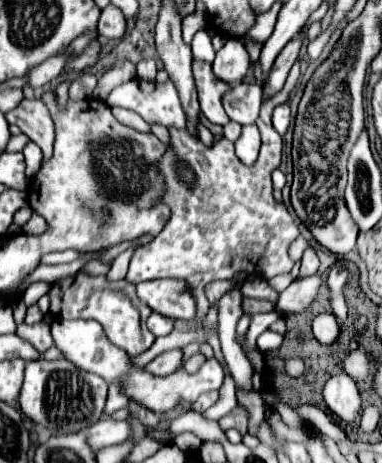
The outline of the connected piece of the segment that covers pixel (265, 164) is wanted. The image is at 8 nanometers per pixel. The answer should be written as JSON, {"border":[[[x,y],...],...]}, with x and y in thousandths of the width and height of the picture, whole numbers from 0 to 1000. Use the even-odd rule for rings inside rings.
{"border":[[[785,132],[757,153],[741,192],[699,214],[683,231],[683,326],[678,343],[647,361],[610,335],[610,309],[579,296],[558,313],[537,313],[521,296],[484,279],[442,279],[442,322],[427,335],[421,369],[437,395],[432,434],[448,447],[448,477],[427,499],[390,525],[353,538],[332,607],[369,611],[380,603],[479,603],[490,624],[505,633],[516,654],[510,689],[537,689],[547,672],[547,650],[537,641],[537,616],[568,603],[610,603],[620,590],[668,594],[709,603],[730,590],[757,590],[767,581],[767,559],[757,555],[757,529],[783,512],[780,484],[746,445],[725,438],[709,421],[709,369],[736,352],[741,300],[709,270],[709,244],[730,222],[746,222],[788,164]],[[474,361],[505,369],[510,391],[495,400],[469,374]]]}

